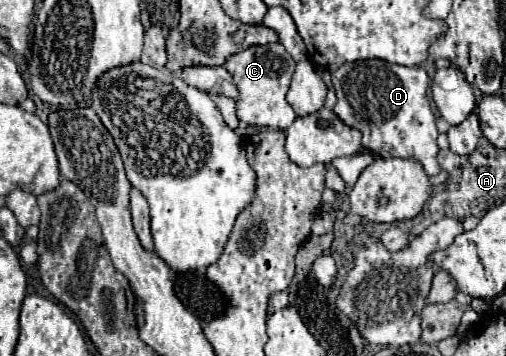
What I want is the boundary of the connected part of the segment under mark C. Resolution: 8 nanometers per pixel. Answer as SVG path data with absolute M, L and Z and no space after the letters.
M279 42L265 46L249 46L247 50L229 56L229 60L225 60L223 66L233 76L233 82L239 92L235 100L235 112L241 122L277 130L287 130L293 124L297 114L287 104L285 94L289 90L289 82L295 70L295 60L285 52L285 48Z

